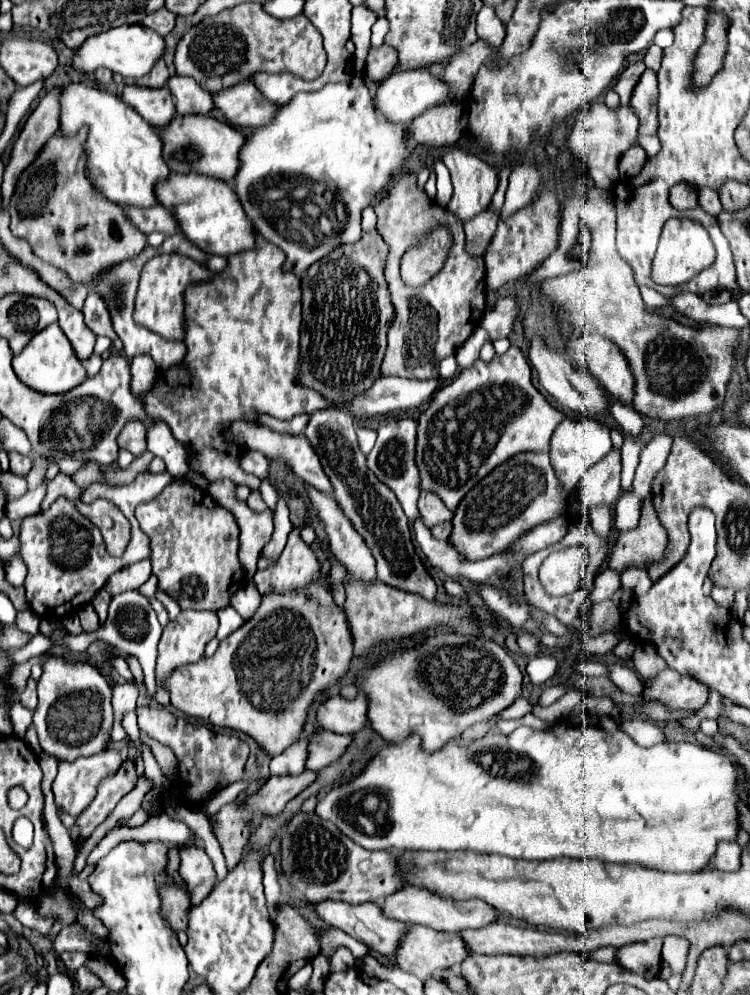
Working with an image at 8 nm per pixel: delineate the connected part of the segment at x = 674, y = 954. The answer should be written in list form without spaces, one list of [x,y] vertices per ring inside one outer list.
[[[665,936],[663,938],[663,958],[671,964],[673,974],[685,970],[687,952],[689,952],[687,940],[683,940],[679,936]]]

